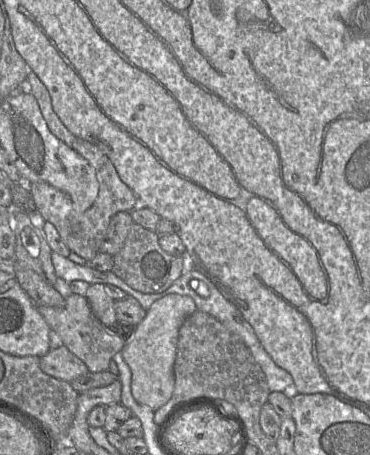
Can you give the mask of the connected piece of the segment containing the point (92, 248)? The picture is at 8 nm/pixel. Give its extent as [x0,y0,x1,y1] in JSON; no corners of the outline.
[28,138,144,261]

